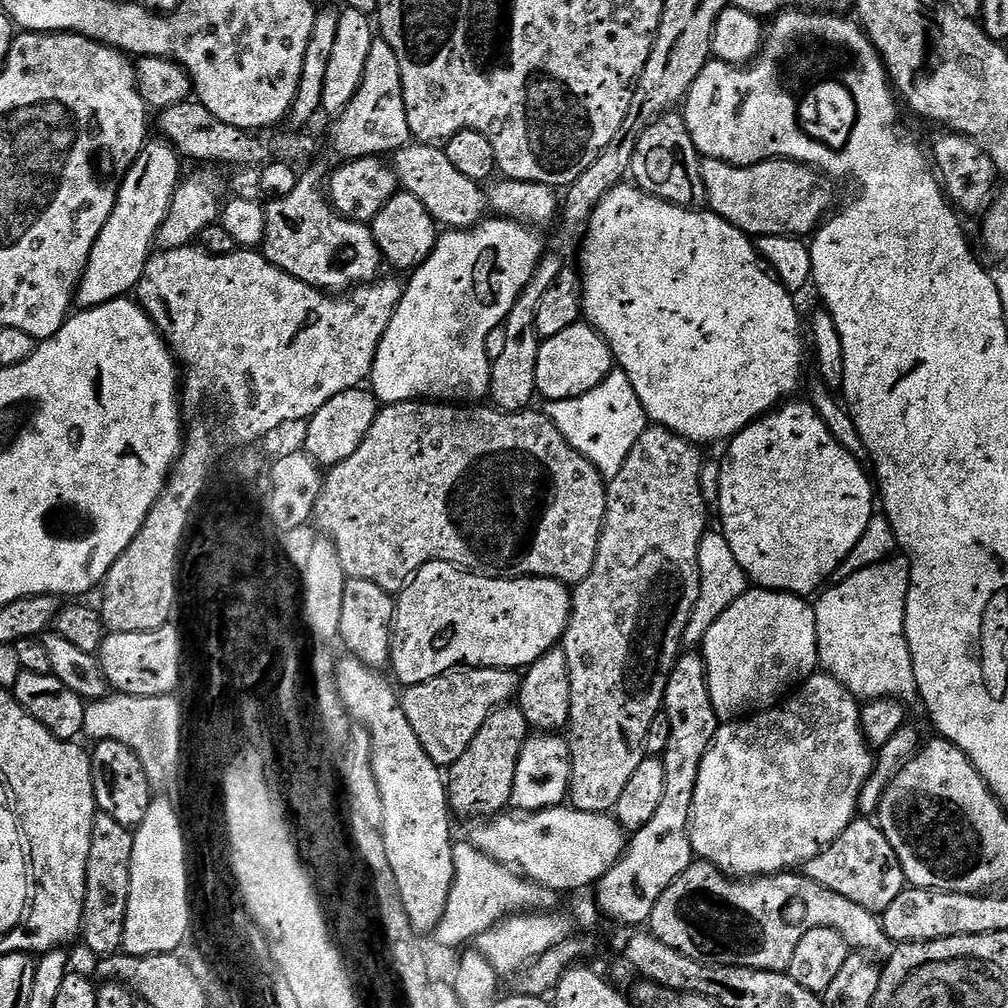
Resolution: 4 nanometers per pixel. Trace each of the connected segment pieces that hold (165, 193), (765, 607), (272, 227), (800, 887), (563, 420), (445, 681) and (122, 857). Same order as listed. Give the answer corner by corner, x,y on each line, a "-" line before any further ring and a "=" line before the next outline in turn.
152,138
145,143
140,157
125,173
114,210
106,226
102,226
94,250
90,250
88,265
76,290
75,303
81,309
96,308
99,304
127,297
140,283
148,257
153,255
158,230
170,210
172,195
182,183
180,164
181,157
167,140
=
753,587
710,626
702,641
702,655
708,668
710,702
714,702
717,721
742,720
765,708
775,708
793,689
817,675
820,655
816,610
808,603
805,597
793,596
791,592
769,592
767,588
=
315,164
308,166
313,168
299,173
290,194
267,201
264,209
266,230
262,254
286,274
332,294
340,294
362,284
371,284
381,275
380,264
382,265
372,229
368,224
347,220
332,209
322,191
326,171
324,172
322,165
=
693,862
670,885
666,894
658,898
650,921
651,935
666,942
666,946
682,950
682,954
701,960
704,964
746,966
771,972
787,972
798,942
802,942
802,938
805,934
810,934
810,930
819,928
838,930
838,934
846,938
849,949
867,950
876,958
887,958
892,954
894,942
886,934
881,917
877,913
863,909
857,902
850,902
850,899
819,885
805,874
797,874
792,870
779,872
775,876
733,878
725,872
719,872
712,864
=
614,370
594,390
582,394
579,398
550,400
546,404
546,414
558,426
562,438
578,450
605,478
611,478
622,470
634,442
650,426
650,421
642,402
638,402
638,393
626,374
=
458,668
430,682
414,684
403,689
402,703
422,750
441,766
451,766
466,754
466,746
474,742
474,734
482,730
482,722
498,707
507,705
508,700
520,690
521,677
511,668
=
97,811
94,818
94,830
90,834
90,858
86,866
86,906
84,907
84,927
82,941
93,952
96,958
115,956
124,947
126,930
126,902
130,898
130,866
134,858
133,829
114,822
110,814

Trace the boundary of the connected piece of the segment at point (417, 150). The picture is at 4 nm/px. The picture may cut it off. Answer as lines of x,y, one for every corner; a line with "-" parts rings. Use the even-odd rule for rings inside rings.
409,142
404,148
395,149
393,156
396,157
390,160
390,164
395,171
399,187
414,194
414,198
418,198
418,202
422,202
422,206
430,210
437,225
448,230
470,228
485,219
485,189
458,170
450,162
443,147

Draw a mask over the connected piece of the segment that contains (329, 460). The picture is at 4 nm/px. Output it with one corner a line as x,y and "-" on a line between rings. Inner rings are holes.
364,386
351,388
334,398
330,398
330,402
326,402
326,406
319,408
308,420
303,451
321,469
331,470
336,464
341,464
343,460
350,458
350,454
354,454
354,450
358,450
358,446
366,438
370,426
374,426
374,418
376,417
377,411
378,401
376,397

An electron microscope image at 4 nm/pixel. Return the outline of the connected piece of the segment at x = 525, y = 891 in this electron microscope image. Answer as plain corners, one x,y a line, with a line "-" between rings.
457,841
452,848
455,880
447,899
446,913
434,933
438,945
456,948
470,940
479,939
482,933
492,929
509,915
552,910
558,906
556,904
560,898
556,892
494,862
488,855
482,854
474,847
471,841

